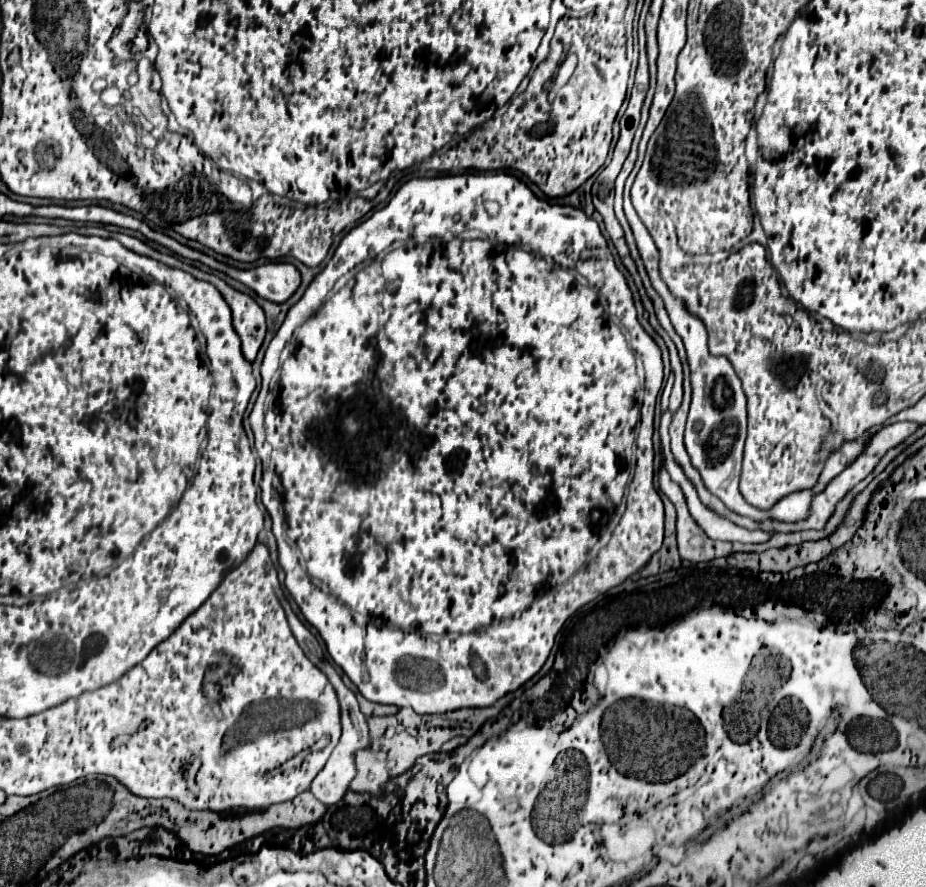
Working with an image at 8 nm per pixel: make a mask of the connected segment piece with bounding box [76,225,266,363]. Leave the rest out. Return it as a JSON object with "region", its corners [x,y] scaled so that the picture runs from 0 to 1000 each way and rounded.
{"region":[[[108,254],[82,256],[82,262],[92,266],[121,267],[121,269],[130,272],[136,281],[140,281],[140,283],[145,283],[145,285],[149,285],[149,287],[164,290],[164,292],[168,292],[168,294],[173,294],[173,297],[177,297],[177,299],[181,299],[181,301],[197,303],[197,306],[210,310],[212,315],[218,315],[218,317],[229,319],[229,321],[238,328],[238,333],[242,335],[242,339],[246,342],[246,346],[251,348],[251,366],[253,366],[253,373],[257,375],[257,380],[259,380],[259,384],[261,384],[261,400],[263,400],[263,405],[270,407],[270,409],[274,409],[274,405],[276,405],[276,400],[279,400],[279,393],[281,393],[281,389],[283,389],[283,384],[285,384],[285,378],[287,378],[287,362],[285,362],[285,351],[281,348],[281,344],[279,344],[270,333],[251,326],[248,321],[244,321],[244,319],[242,319],[240,315],[235,315],[233,310],[220,308],[220,306],[216,306],[216,303],[212,303],[212,301],[207,301],[207,299],[203,299],[199,292],[194,292],[194,290],[190,290],[190,287],[179,287],[179,285],[173,285],[173,283],[166,283],[164,278],[160,278],[158,274],[153,274],[153,272],[147,269],[147,267],[140,267],[140,265],[134,265],[134,263],[121,263],[121,260],[117,260]]]}

